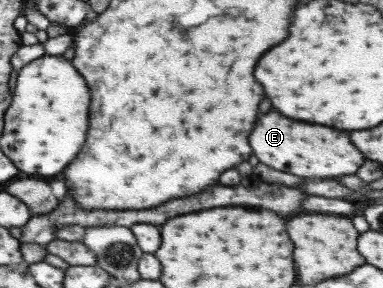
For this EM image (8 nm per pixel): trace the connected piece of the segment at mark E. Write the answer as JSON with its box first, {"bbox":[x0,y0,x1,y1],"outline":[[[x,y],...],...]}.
{"bbox":[249,111,363,179],"outline":[[[275,111],[265,113],[255,121],[253,131],[249,133],[249,145],[253,155],[259,159],[259,163],[297,177],[327,179],[337,175],[353,175],[363,163],[361,153],[349,143],[347,133],[323,125],[289,121],[287,117],[281,117]]]}

